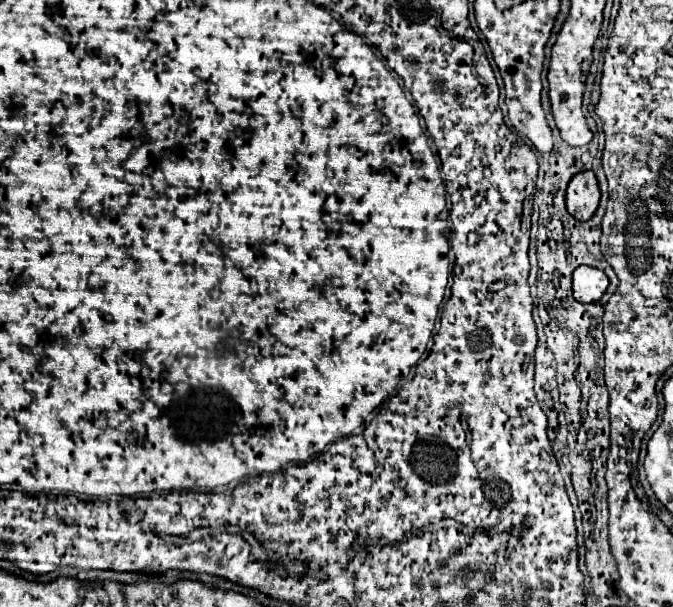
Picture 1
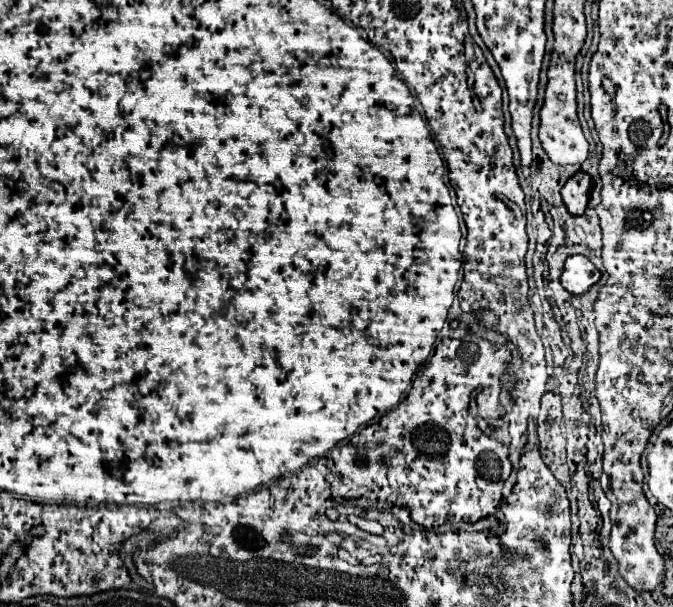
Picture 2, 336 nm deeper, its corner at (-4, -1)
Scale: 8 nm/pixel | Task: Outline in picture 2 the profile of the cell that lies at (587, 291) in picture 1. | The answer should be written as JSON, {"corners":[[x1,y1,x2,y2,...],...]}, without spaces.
{"corners":[[572,255,564,263,562,271,562,287,568,293,586,293,594,283,598,283,600,271,594,267,594,263,584,255]]}

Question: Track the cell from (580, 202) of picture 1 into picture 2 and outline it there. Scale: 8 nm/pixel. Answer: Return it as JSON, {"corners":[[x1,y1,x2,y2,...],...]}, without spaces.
{"corners":[[578,171,562,187,562,199,564,199,566,209,572,215,582,215,586,211,586,205,588,205,588,199,590,199,590,191,592,191,592,177,588,173]]}

